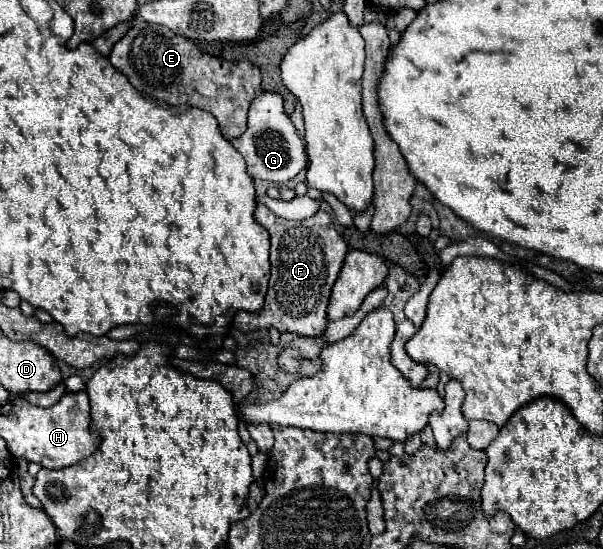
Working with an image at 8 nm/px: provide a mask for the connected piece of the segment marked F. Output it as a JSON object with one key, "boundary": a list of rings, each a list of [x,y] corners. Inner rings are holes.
{"boundary":[[[258,205],[254,213],[256,221],[268,229],[270,233],[270,261],[272,275],[270,287],[266,293],[266,303],[256,313],[240,311],[234,317],[234,327],[240,331],[256,331],[256,329],[278,329],[280,333],[290,331],[304,337],[322,335],[326,329],[326,307],[330,299],[332,285],[344,265],[344,257],[348,253],[346,241],[338,235],[330,215],[326,211],[318,211],[314,217],[304,221],[288,221],[272,213],[266,205]]]}

